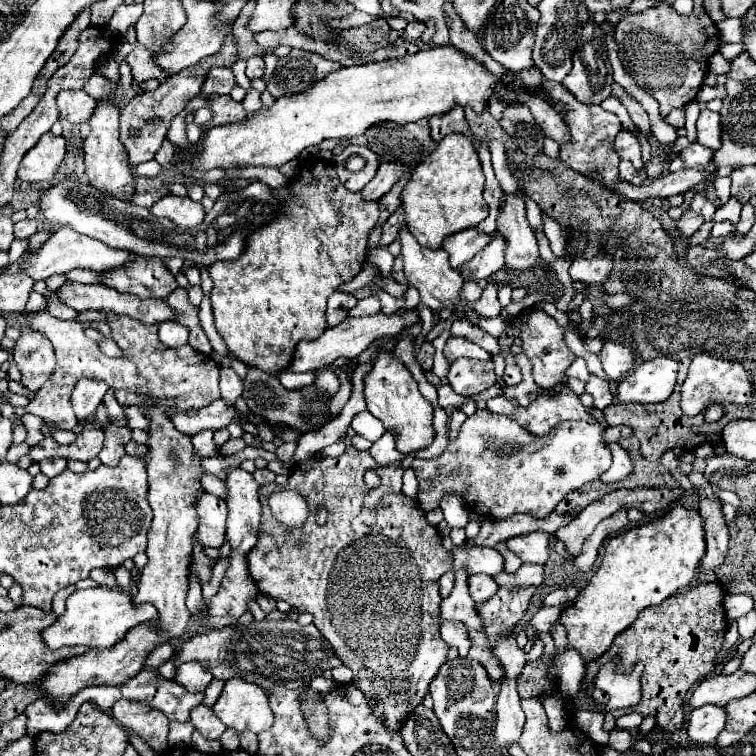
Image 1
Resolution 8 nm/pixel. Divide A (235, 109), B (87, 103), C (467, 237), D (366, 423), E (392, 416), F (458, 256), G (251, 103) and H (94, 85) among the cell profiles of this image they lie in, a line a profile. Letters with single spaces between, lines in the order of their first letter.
A
B
C F
D
E
G
H

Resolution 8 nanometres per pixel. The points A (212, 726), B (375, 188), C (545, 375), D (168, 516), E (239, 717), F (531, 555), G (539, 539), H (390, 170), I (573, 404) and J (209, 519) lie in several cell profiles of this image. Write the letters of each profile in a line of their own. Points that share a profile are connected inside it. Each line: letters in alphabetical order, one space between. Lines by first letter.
A
B H
C
D
E
F G
I
J

